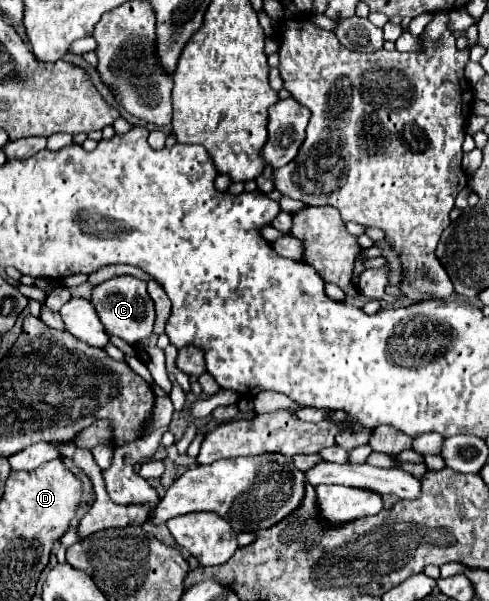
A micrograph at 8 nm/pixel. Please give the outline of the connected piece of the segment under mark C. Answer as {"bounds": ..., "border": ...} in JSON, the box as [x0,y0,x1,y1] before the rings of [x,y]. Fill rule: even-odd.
{"bounds":[92,276,154,344],"border":[[[118,276],[94,286],[92,304],[102,320],[106,332],[120,336],[128,344],[138,344],[152,334],[154,326],[154,302],[146,290],[146,282],[134,276]]]}

